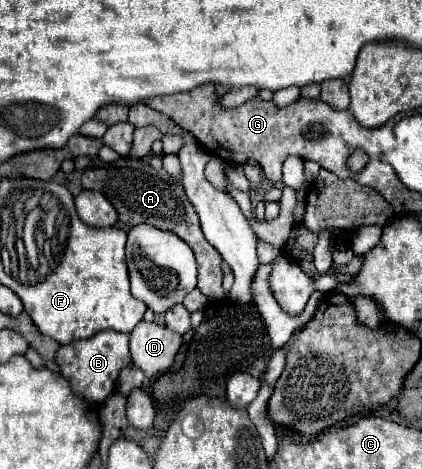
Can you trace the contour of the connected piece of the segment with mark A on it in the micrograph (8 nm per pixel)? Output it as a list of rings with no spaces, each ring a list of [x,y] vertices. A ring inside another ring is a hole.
[[[87,168],[81,176],[81,184],[87,190],[97,190],[113,202],[119,222],[127,226],[137,224],[151,224],[163,230],[175,232],[179,238],[183,238],[195,252],[197,266],[199,266],[199,284],[197,288],[207,294],[209,298],[223,298],[225,290],[221,286],[223,270],[221,270],[221,256],[217,250],[205,240],[197,212],[193,210],[191,202],[187,200],[181,182],[165,182],[157,174],[145,174],[133,168]]]

